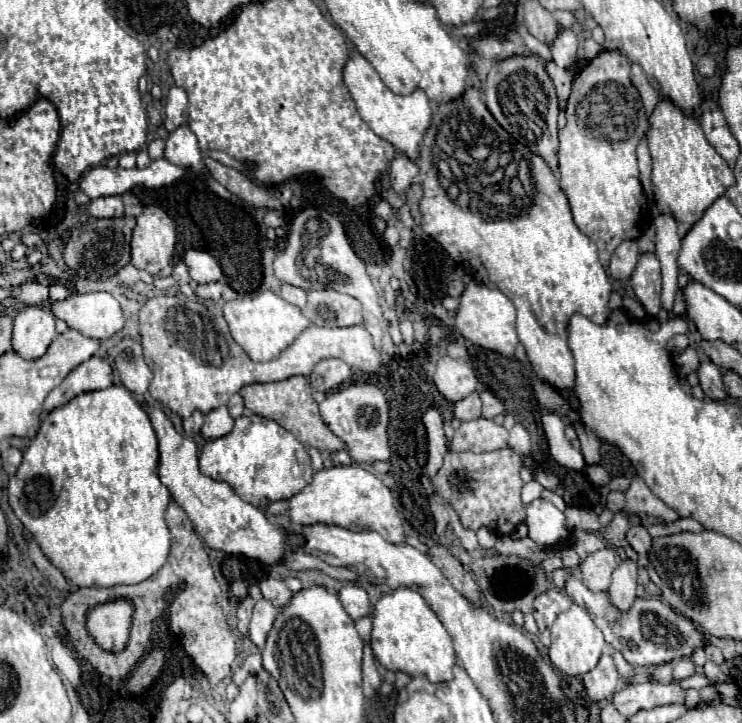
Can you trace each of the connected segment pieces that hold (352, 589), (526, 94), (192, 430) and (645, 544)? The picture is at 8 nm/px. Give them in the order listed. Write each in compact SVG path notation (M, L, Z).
M346 584L338 592L338 598L340 598L344 610L350 614L352 620L358 620L358 618L364 618L370 614L370 598L362 586Z
M514 56L496 62L484 82L484 102L496 122L520 144L544 158L554 174L558 174L558 98L544 64L532 56Z
M194 412L190 418L184 420L184 434L186 436L196 436L200 432L202 424L204 424L204 416L200 412Z
M630 516L630 520L634 522L634 528L630 528L626 532L626 542L640 554L640 556L646 556L648 550L652 548L652 538L650 534L646 532L646 528L640 524L640 518L638 516Z

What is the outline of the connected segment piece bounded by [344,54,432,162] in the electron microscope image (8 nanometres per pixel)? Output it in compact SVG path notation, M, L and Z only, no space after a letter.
M352 54L344 66L344 82L356 102L358 114L362 120L384 140L392 142L394 148L408 156L412 162L418 162L420 158L420 144L424 140L424 134L432 120L432 108L424 92L412 92L410 96L398 96L394 94L378 76L378 72L372 68L368 60L360 54Z

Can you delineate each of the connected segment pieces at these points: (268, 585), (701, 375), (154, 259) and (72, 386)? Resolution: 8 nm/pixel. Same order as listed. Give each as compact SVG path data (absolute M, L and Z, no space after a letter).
M264 578L258 582L262 596L266 600L270 600L276 608L282 608L284 604L288 604L288 600L292 598L292 592L288 590L288 586L284 584L284 580L276 580L276 578Z
M710 360L708 362L702 362L696 370L698 374L698 380L700 380L700 386L704 390L704 394L712 400L724 400L726 398L726 392L724 388L720 390L720 376L722 376L722 370L712 364Z
M146 206L136 218L132 232L132 264L156 276L172 262L176 248L176 226L158 206Z
M92 356L92 360L86 360L84 364L76 366L60 386L56 386L50 394L48 400L44 402L44 416L72 400L74 396L90 390L104 390L112 386L112 366L106 358Z

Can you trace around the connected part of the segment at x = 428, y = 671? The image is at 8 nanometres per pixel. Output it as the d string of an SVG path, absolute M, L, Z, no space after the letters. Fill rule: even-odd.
M398 588L384 594L374 606L374 628L370 646L376 661L388 670L400 670L408 676L426 676L430 682L452 680L452 668L456 664L452 638L444 624L438 620L436 612L428 602L412 588Z

